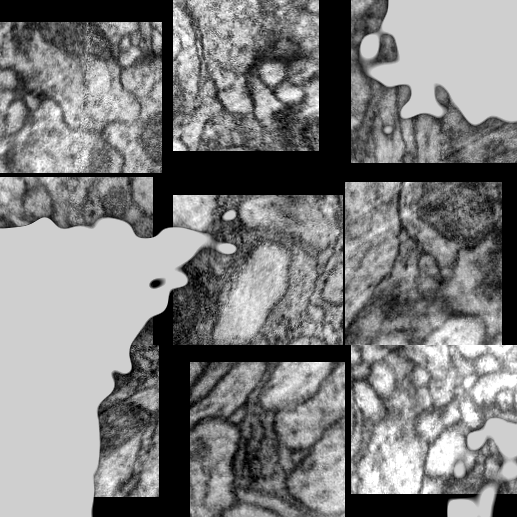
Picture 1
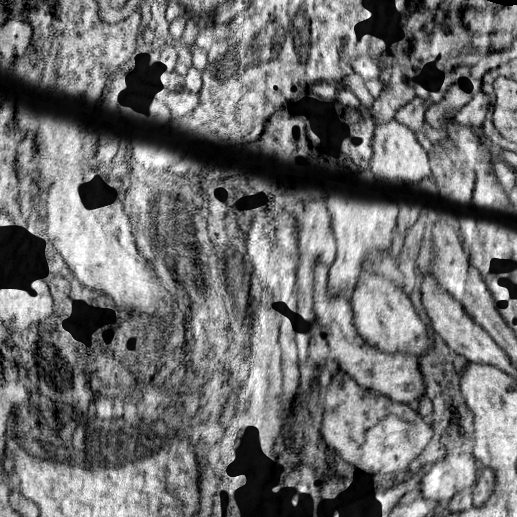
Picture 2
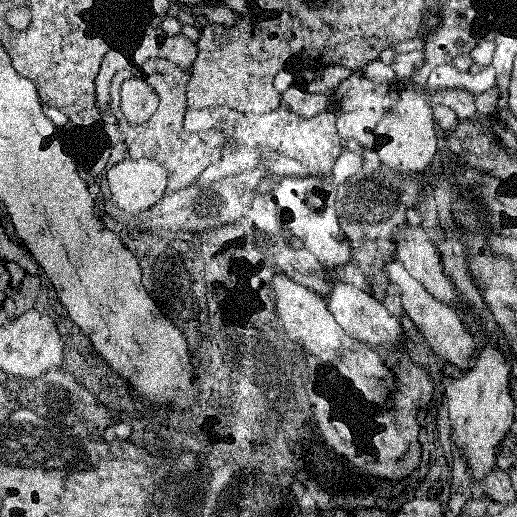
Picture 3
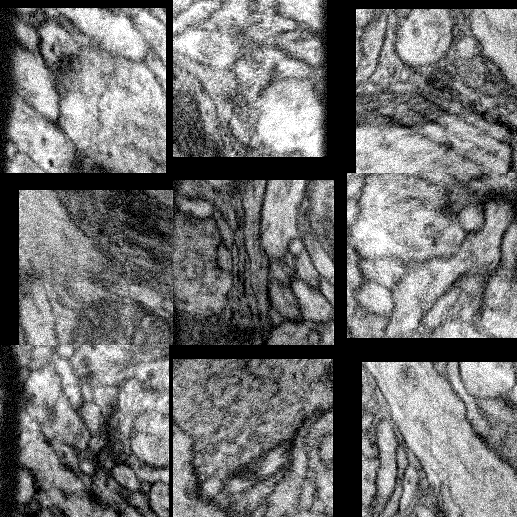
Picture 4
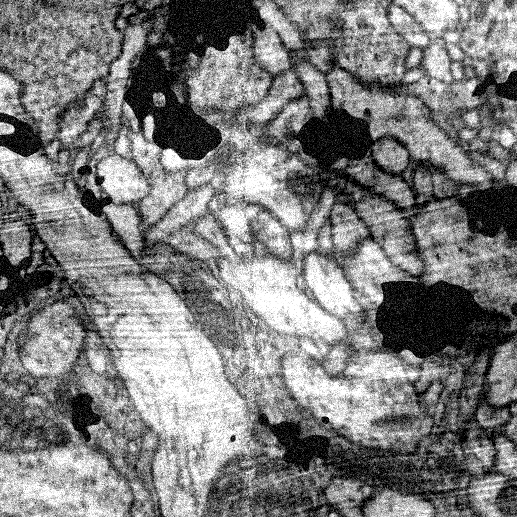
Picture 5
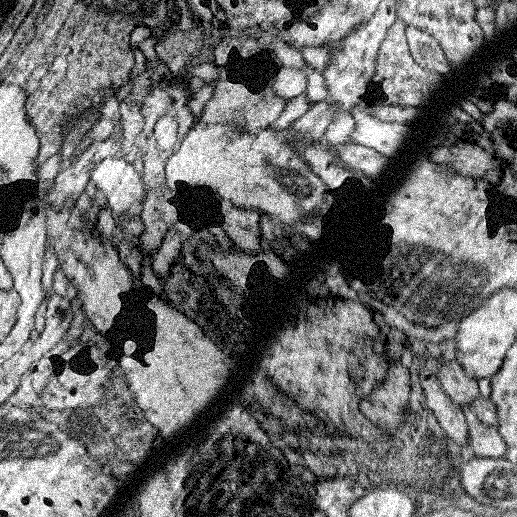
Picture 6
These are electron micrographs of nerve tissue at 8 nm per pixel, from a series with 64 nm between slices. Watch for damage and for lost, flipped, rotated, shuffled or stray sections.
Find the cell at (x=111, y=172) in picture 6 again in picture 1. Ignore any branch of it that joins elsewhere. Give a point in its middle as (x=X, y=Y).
(x=182, y=203)

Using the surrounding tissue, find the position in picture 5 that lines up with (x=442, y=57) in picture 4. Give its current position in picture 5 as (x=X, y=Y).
(x=65, y=363)

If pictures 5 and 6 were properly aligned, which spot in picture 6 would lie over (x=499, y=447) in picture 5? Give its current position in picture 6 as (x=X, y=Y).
(x=478, y=433)

